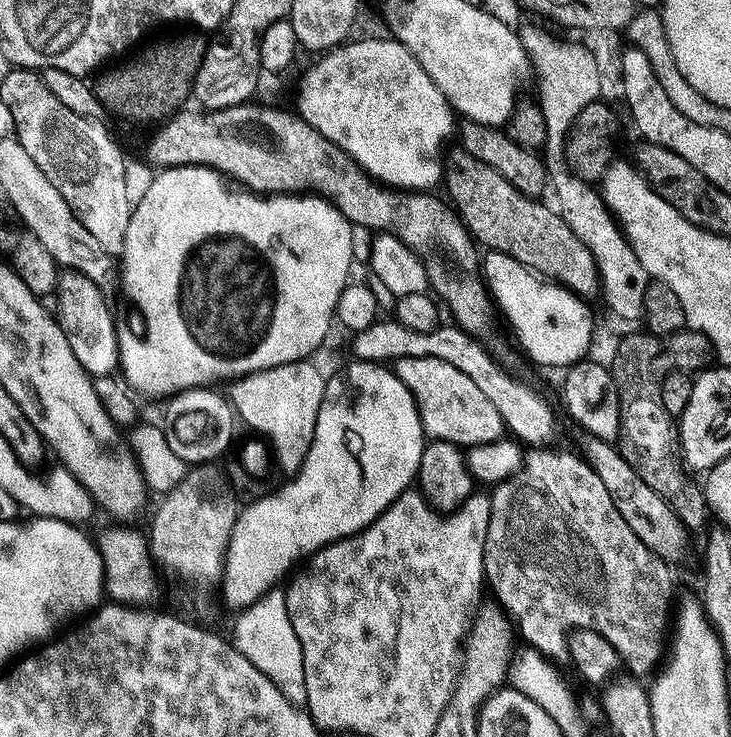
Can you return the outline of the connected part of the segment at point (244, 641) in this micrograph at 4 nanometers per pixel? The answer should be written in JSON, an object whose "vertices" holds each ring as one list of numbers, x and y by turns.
{"vertices":[[280,590,267,592,254,606,243,609,239,616,234,637,237,650,250,658,250,662,254,662,254,666,258,666,258,670,262,670,262,674,266,674,266,678,278,686,278,690,291,704,307,705,302,642,298,642,298,634,294,634,294,622,290,622,287,595]]}

